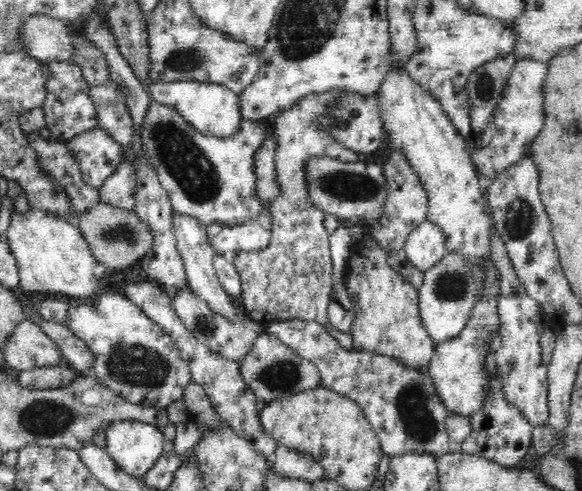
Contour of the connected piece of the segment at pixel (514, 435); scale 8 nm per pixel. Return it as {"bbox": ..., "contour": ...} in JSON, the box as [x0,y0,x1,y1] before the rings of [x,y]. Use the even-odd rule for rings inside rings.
{"bbox":[460,318,536,472],"contour":[[[499,318],[496,327],[480,340],[480,350],[484,354],[480,368],[482,376],[484,376],[482,405],[468,414],[472,431],[467,440],[460,445],[460,450],[467,454],[486,458],[501,468],[523,472],[529,462],[529,454],[531,454],[531,446],[533,446],[533,430],[536,426],[531,423],[527,413],[517,403],[509,401],[505,395],[506,384],[501,377],[503,371],[501,371],[501,365],[497,363],[497,352],[503,346],[501,338],[503,335],[501,335]]]}

